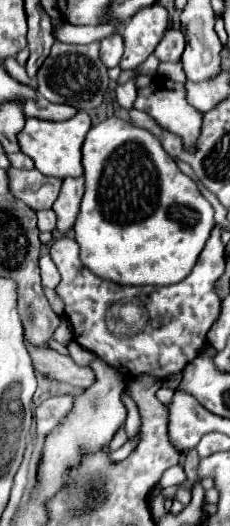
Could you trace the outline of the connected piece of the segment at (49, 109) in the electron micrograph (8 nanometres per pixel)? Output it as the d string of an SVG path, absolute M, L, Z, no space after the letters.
M39 96L35 100L27 100L23 106L23 112L27 116L37 116L41 120L67 120L69 116L77 114L77 110L73 106L53 104L49 100L45 100L43 96Z

